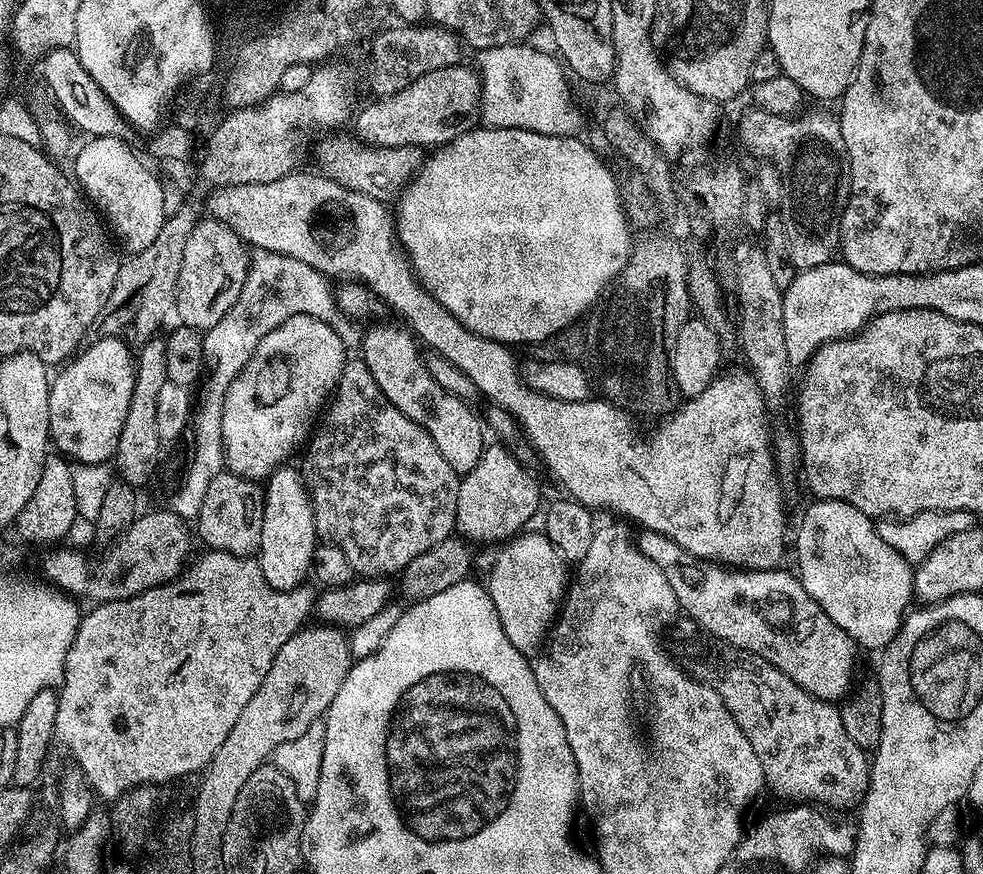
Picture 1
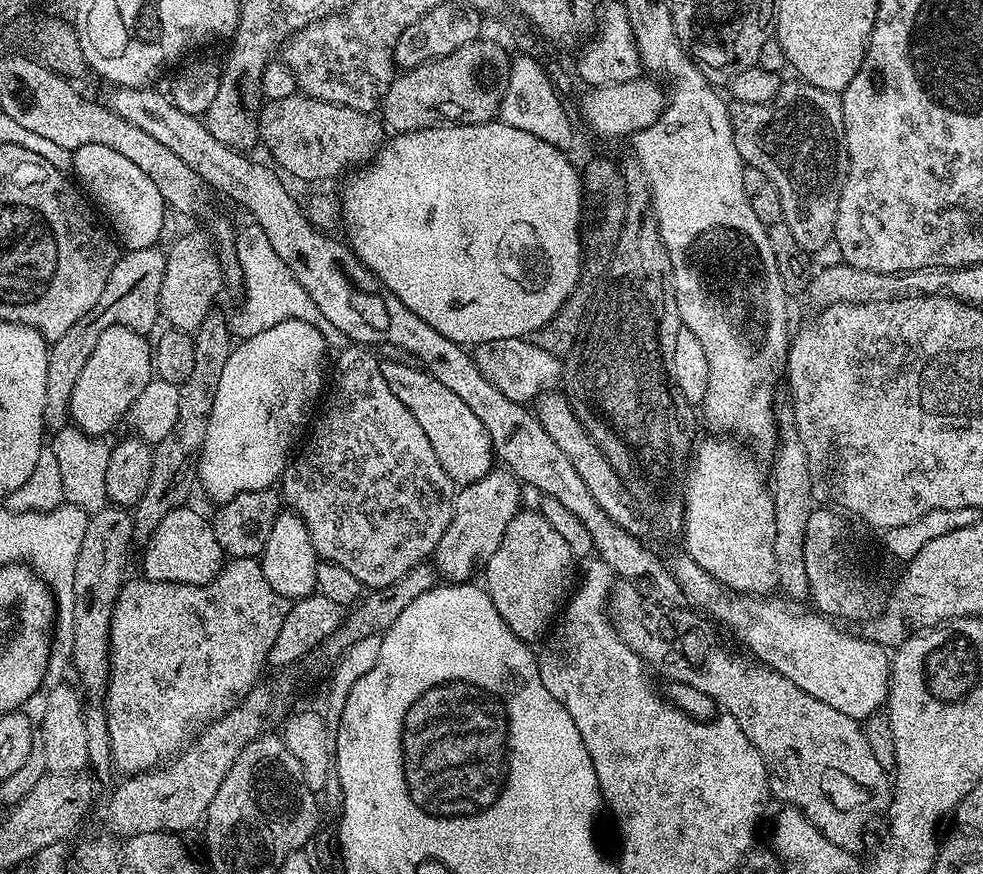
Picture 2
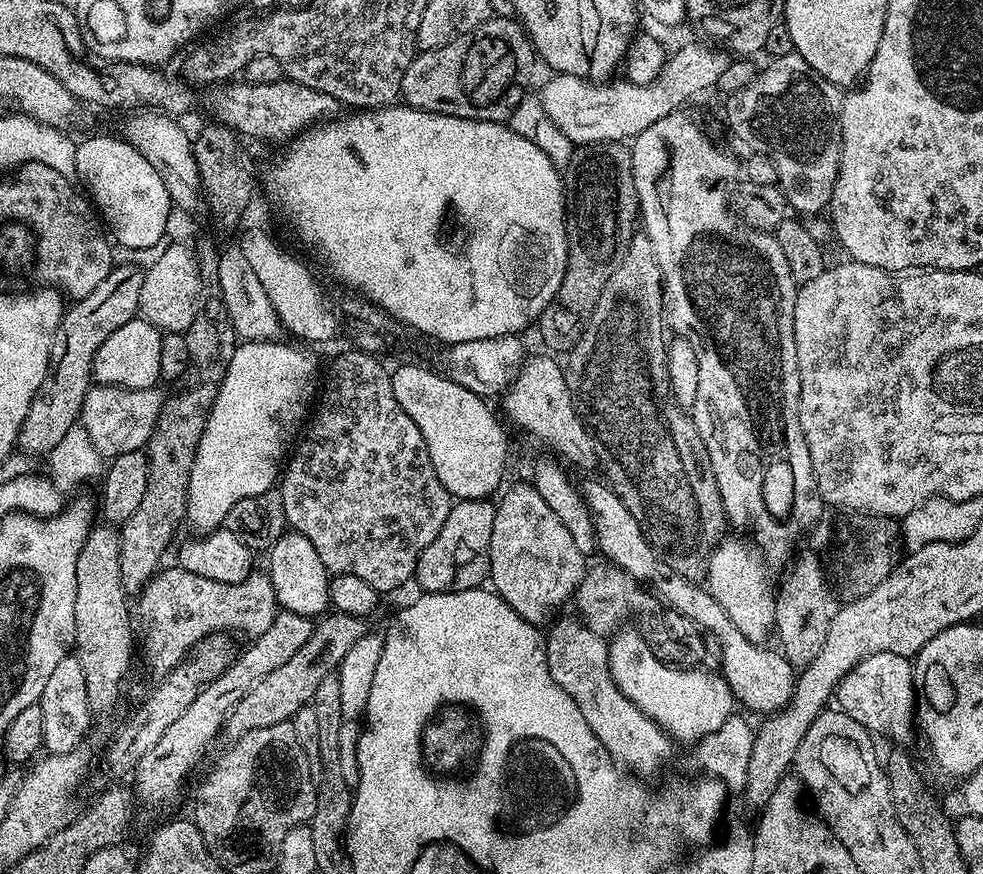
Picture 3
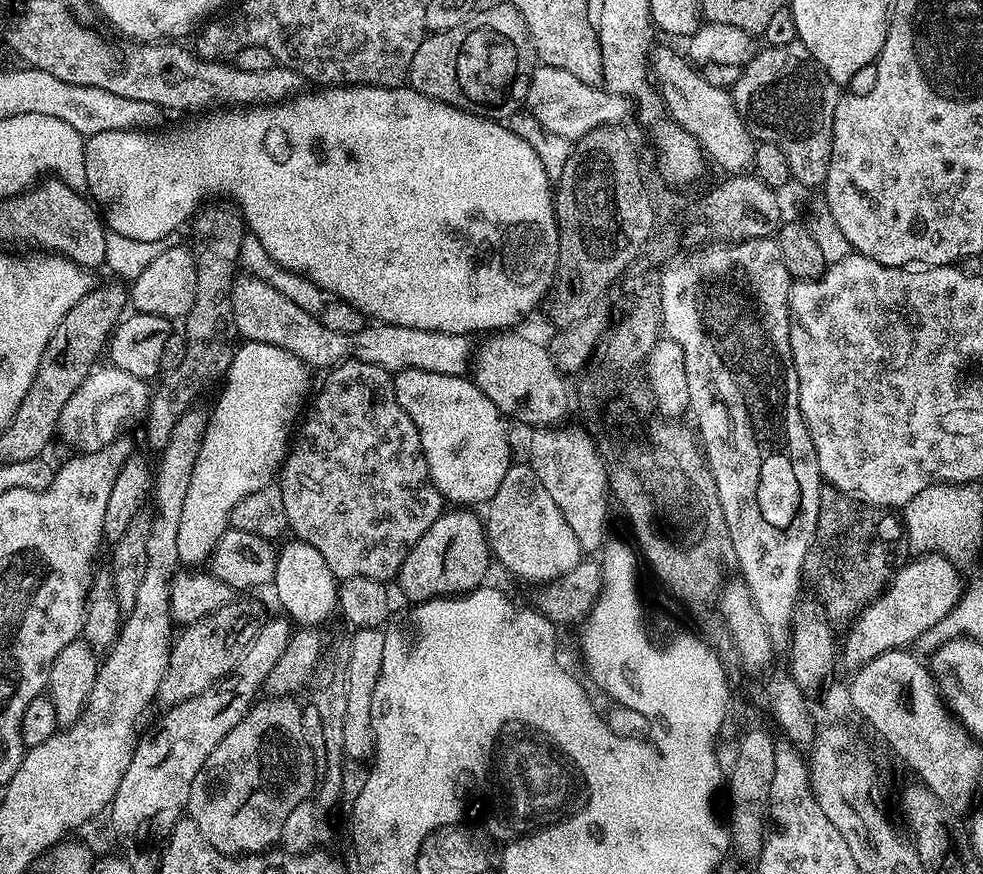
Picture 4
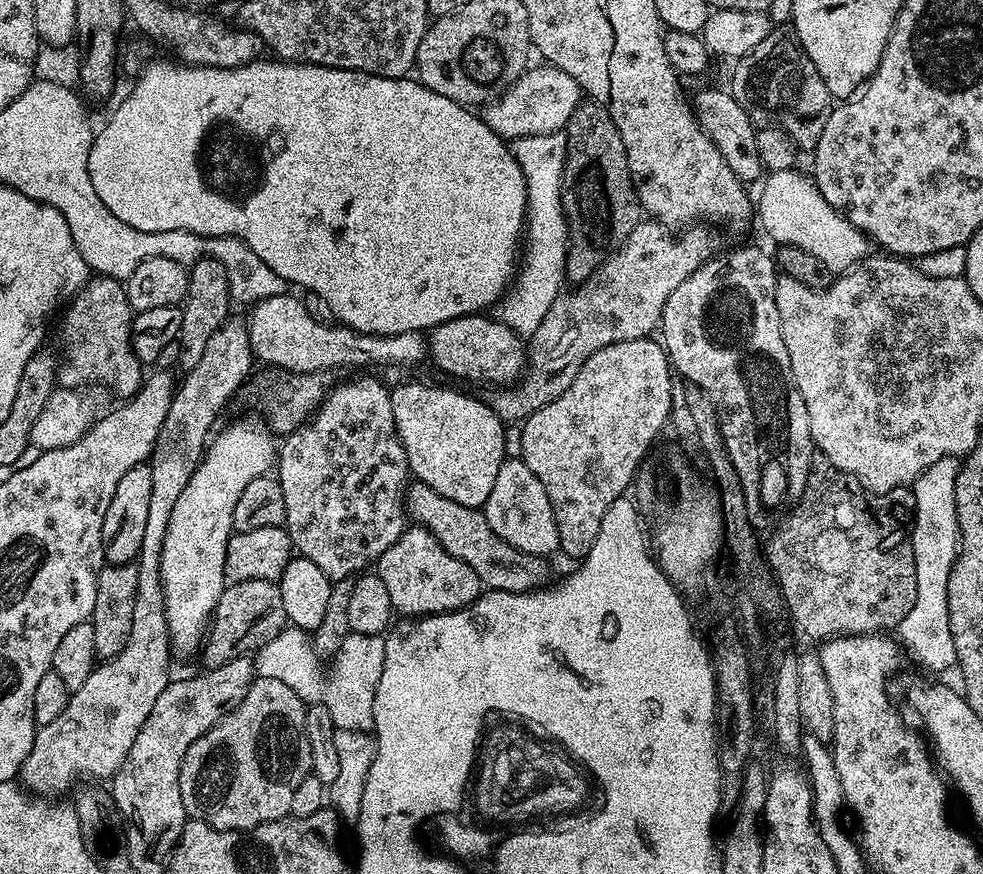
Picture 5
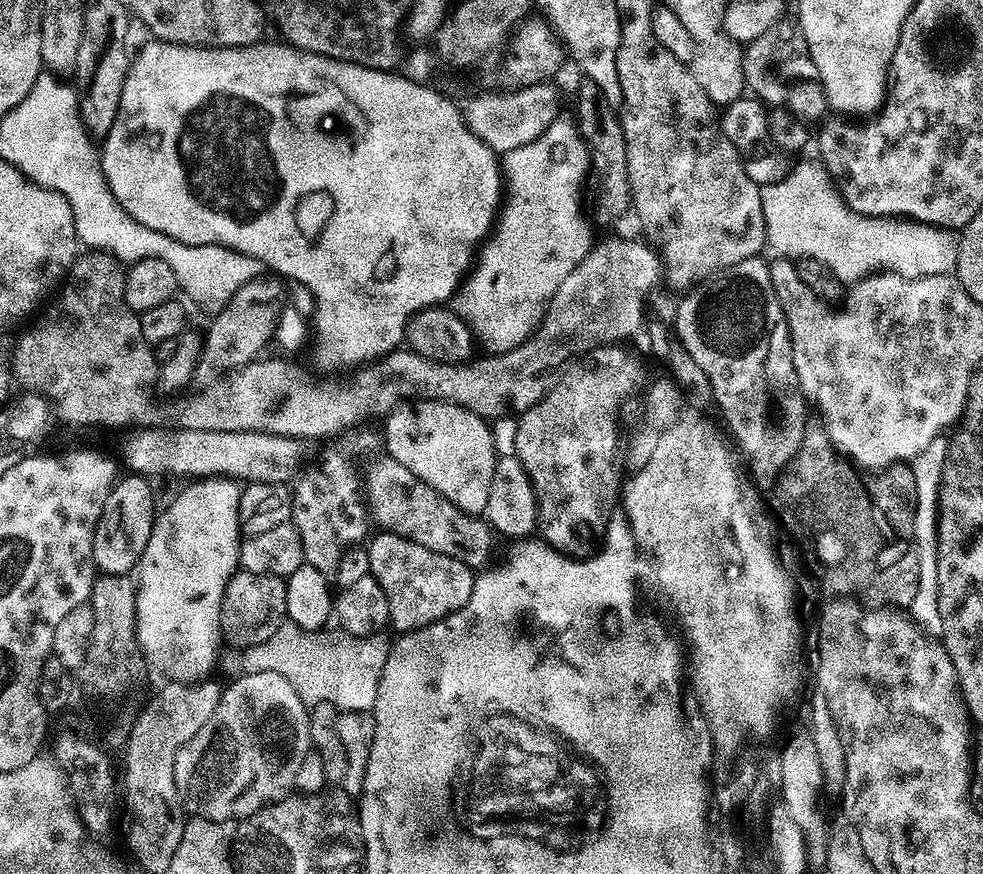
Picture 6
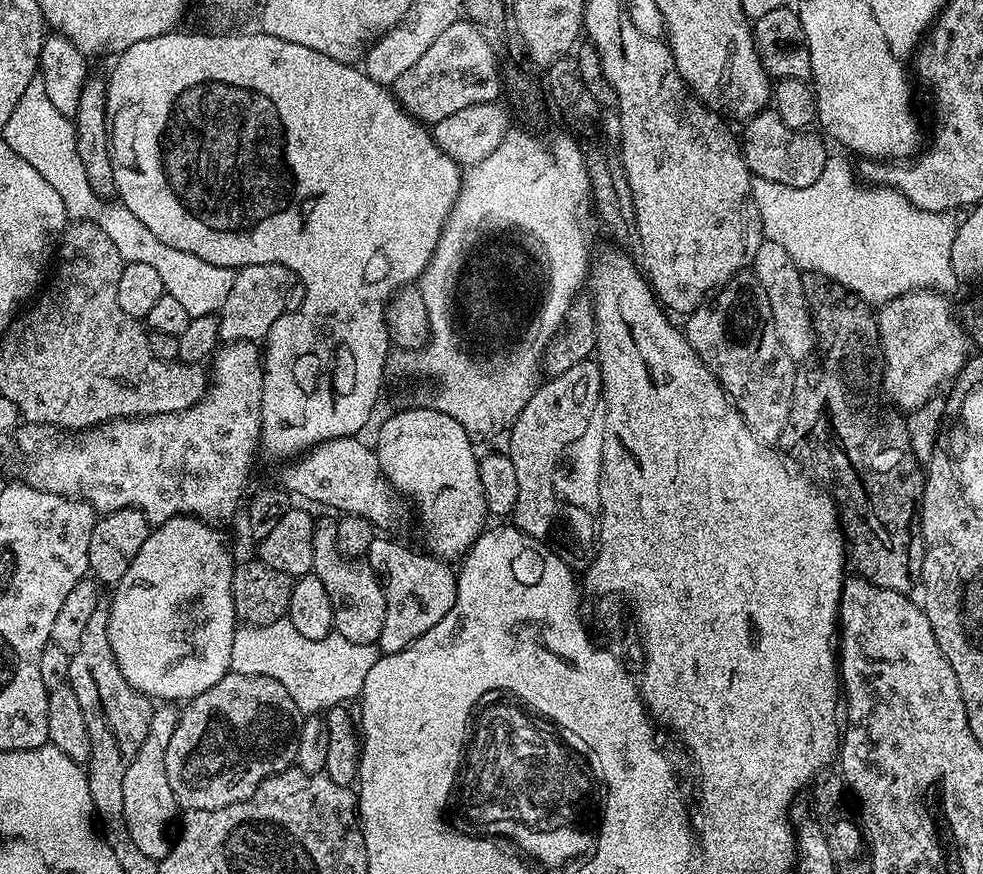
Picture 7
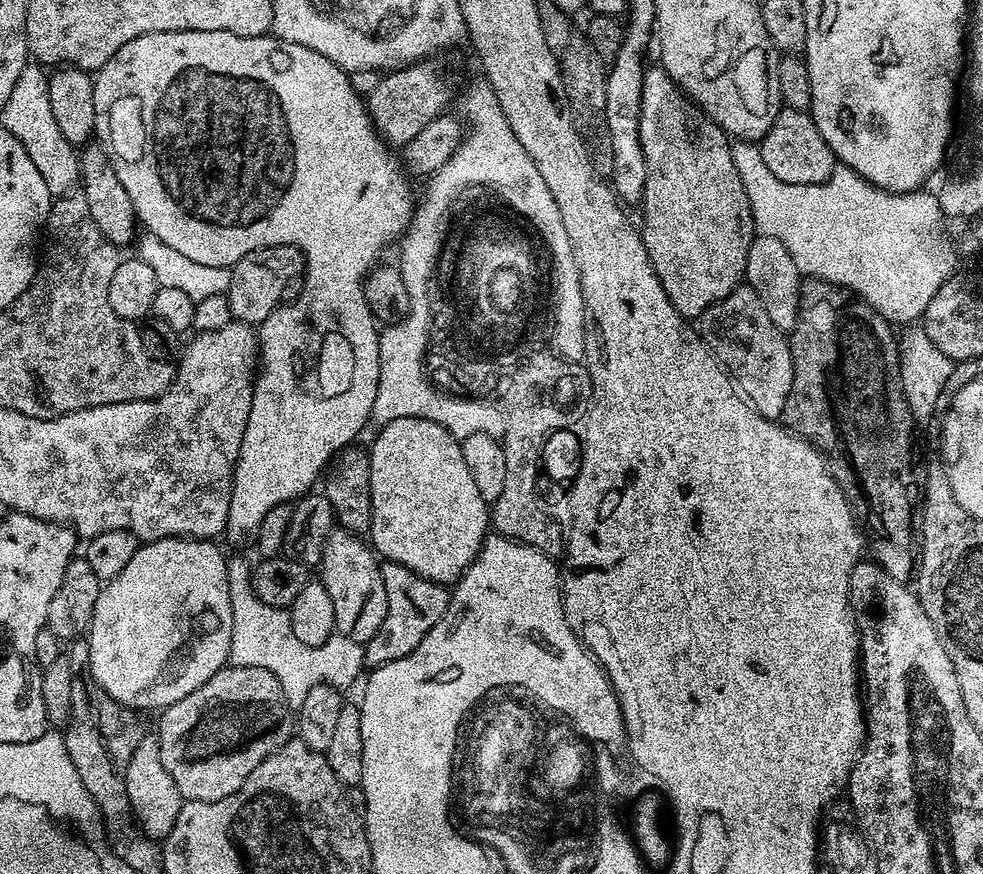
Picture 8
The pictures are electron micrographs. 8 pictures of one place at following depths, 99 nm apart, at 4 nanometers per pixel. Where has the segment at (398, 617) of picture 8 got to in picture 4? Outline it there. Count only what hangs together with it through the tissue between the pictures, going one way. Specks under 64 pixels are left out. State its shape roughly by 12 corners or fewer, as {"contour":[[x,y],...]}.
{"contour":[[472,510],[440,513],[406,554],[409,601],[485,583],[490,549]]}

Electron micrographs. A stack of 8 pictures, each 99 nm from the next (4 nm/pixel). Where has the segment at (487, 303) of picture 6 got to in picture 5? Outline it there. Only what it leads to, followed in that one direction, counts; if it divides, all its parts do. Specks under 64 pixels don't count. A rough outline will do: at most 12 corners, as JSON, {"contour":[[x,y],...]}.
{"contour":[[567,135],[523,136],[522,263],[498,319],[521,338],[566,284]]}

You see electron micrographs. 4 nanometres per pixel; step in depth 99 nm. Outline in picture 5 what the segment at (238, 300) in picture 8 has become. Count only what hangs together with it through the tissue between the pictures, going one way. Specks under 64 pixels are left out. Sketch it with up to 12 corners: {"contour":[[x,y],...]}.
{"contour":[[230,318],[177,387],[150,457],[134,626],[54,722],[25,789],[115,776],[170,683],[162,542],[254,357]]}

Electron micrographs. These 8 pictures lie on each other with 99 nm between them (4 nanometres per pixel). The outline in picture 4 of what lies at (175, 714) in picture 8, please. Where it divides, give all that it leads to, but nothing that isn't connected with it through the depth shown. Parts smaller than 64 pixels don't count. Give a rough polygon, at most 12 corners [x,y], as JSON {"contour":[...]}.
{"contour":[[257,699],[190,786],[214,850],[280,840],[318,784],[301,705]]}

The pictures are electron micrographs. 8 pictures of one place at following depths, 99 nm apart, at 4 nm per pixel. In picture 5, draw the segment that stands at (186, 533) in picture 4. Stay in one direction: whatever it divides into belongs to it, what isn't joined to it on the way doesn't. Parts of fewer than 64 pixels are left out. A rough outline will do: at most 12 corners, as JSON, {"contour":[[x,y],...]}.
{"contour":[[263,419],[211,437],[160,577],[173,653],[201,651],[226,587],[234,506],[278,444]]}

